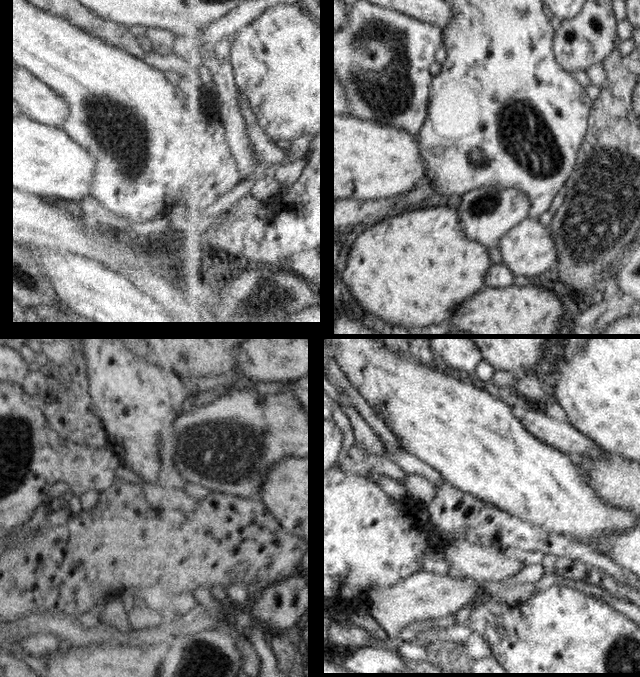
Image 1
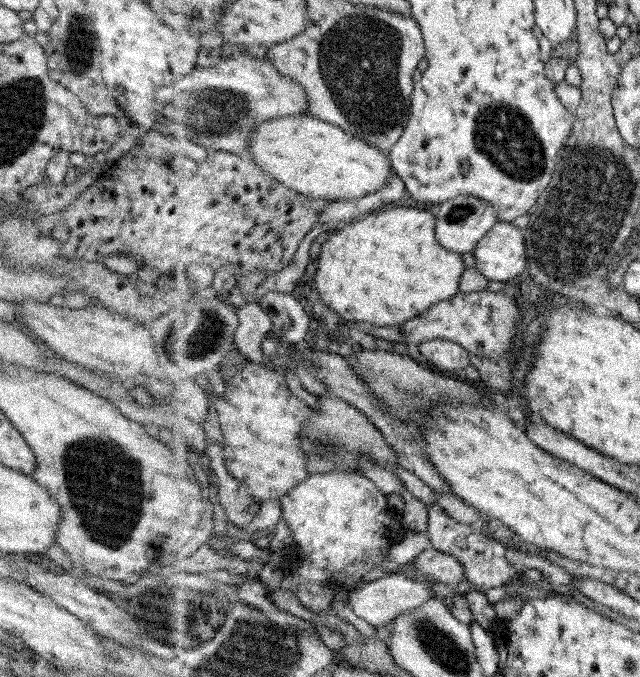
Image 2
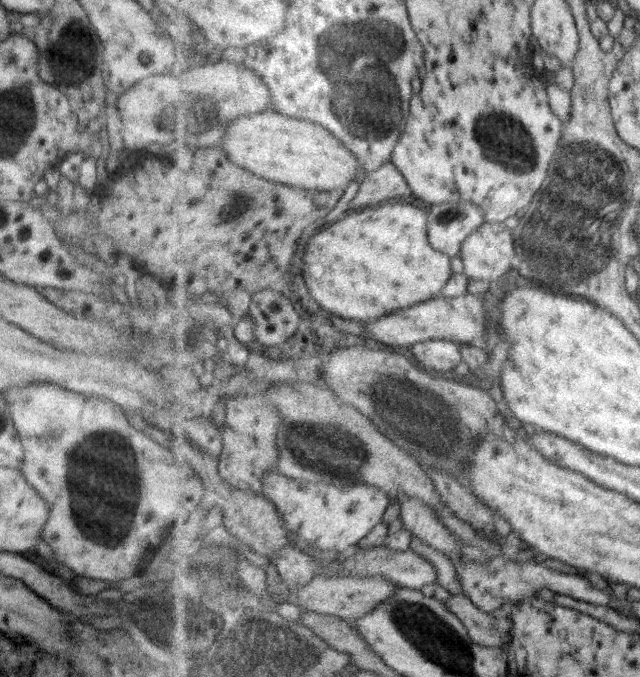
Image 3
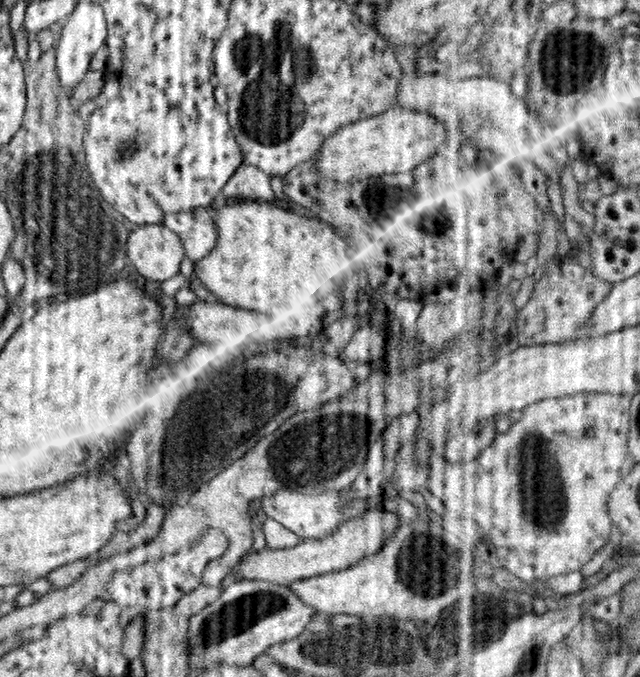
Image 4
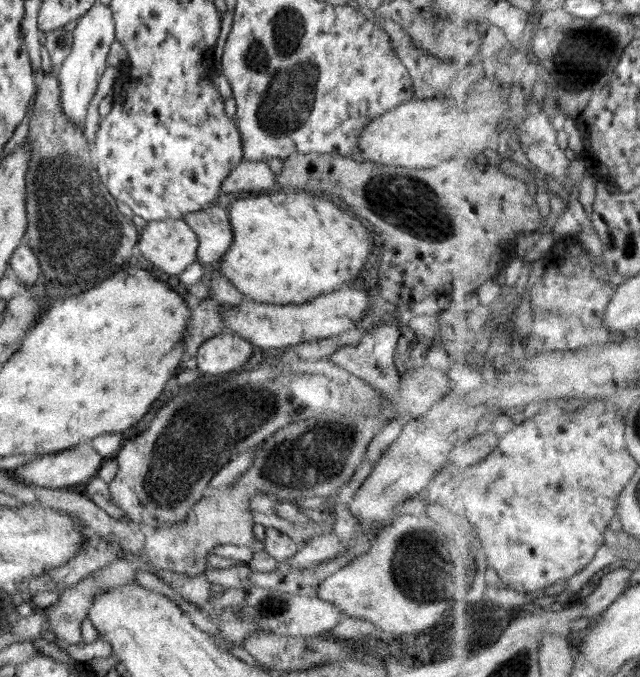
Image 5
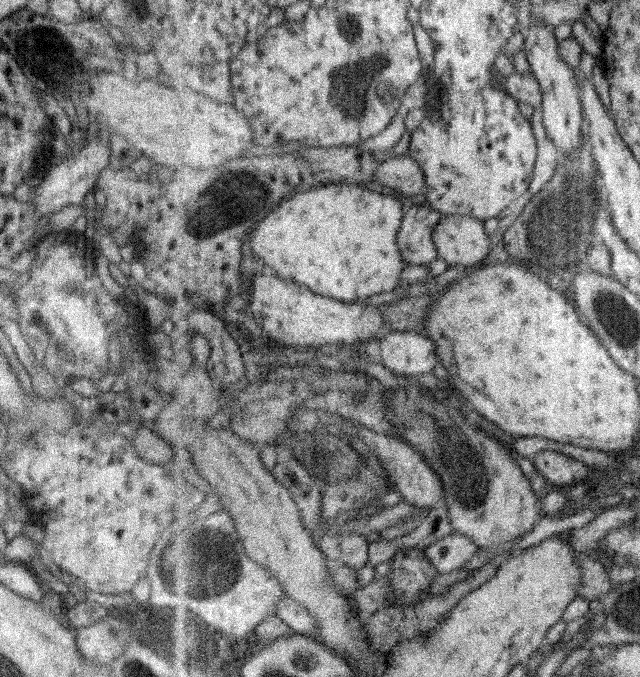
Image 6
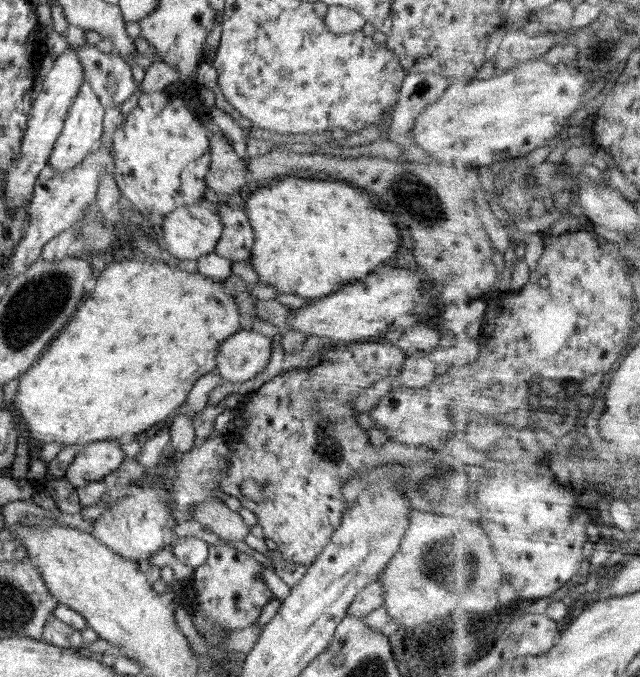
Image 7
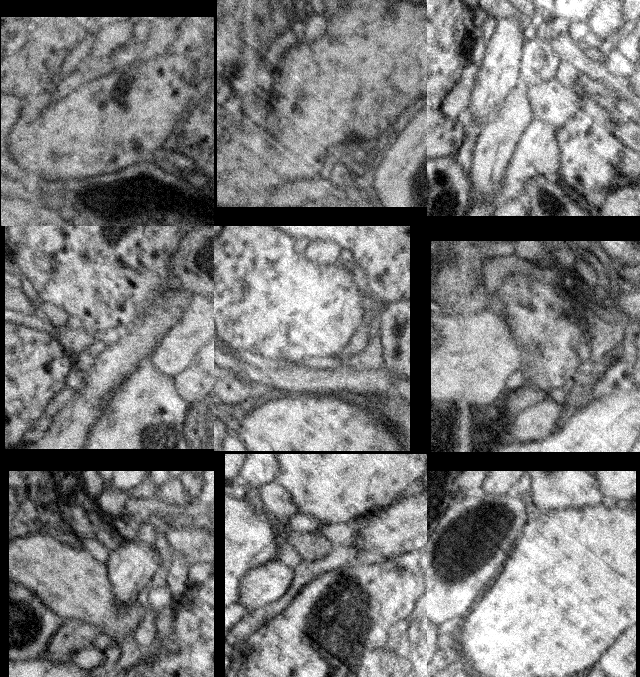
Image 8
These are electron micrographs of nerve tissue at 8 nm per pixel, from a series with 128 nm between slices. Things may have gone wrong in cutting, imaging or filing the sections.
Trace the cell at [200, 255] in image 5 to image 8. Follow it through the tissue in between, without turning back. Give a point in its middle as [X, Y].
[261, 468]

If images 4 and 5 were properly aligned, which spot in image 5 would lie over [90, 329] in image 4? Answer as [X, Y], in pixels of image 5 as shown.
[95, 326]

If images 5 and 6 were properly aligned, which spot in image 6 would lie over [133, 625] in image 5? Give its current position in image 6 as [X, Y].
[506, 625]

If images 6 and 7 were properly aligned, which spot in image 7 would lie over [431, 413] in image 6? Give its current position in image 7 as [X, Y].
[208, 413]

